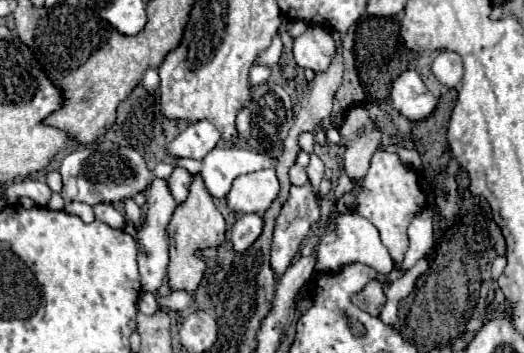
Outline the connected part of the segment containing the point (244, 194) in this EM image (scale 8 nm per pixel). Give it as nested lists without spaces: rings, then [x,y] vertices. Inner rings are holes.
[[[260,170],[238,176],[226,198],[232,210],[238,210],[242,214],[264,214],[270,208],[270,204],[278,198],[278,192],[280,186],[276,170]]]

